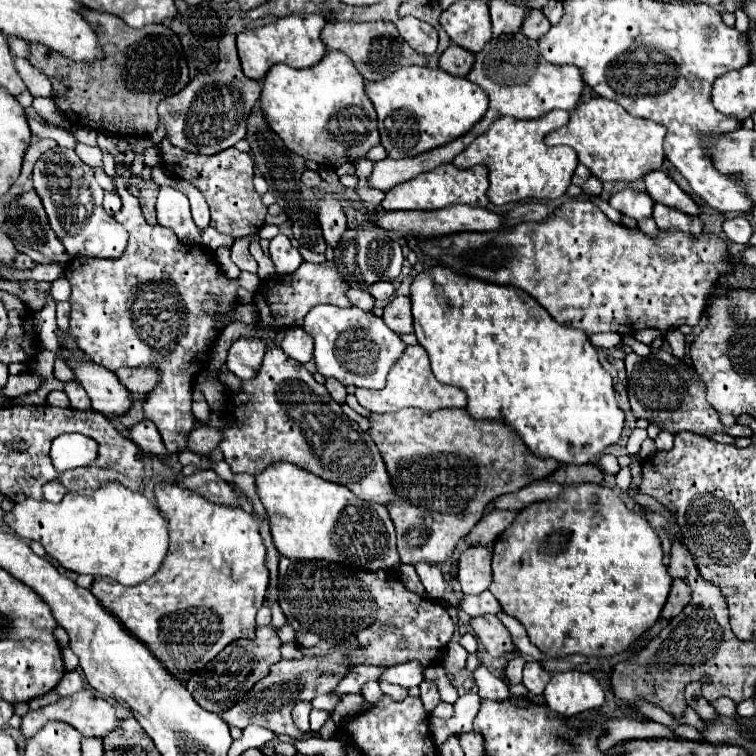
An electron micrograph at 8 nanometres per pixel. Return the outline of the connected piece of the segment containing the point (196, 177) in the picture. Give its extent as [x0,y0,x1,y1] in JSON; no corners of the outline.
[160,138,268,238]

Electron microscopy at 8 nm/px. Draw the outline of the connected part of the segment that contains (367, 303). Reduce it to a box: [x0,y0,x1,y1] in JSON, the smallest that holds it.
[346,288,374,310]

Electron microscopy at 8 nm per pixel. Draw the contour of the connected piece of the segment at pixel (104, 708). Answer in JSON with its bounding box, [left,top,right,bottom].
[22,690,118,738]

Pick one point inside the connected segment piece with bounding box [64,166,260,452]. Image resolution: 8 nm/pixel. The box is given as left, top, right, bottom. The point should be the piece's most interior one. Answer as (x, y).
(143, 308)

